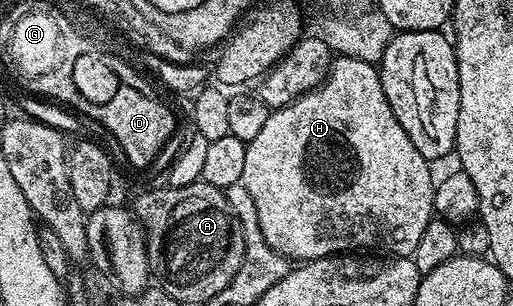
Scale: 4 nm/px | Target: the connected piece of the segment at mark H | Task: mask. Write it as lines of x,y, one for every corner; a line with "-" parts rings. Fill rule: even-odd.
336,56
326,79
312,93
298,97
284,109
272,111
269,119
265,119
265,127
261,127
261,132
253,135
253,139
247,142
245,171
241,183
245,191
249,191
249,196
257,207
257,223
261,227
261,235
265,235
265,243
269,243
273,251
292,262
315,261
318,257
343,255
348,251
382,251
387,255
411,257
417,251
417,243
421,243
421,235
425,232
425,227
429,227
435,213
436,182
433,177
431,181
430,168
432,166
427,158
421,155
421,151
417,151
417,147
413,147
413,139
405,135
405,127
397,123
393,107
389,107
389,99
385,99
385,87
381,87
378,68
361,59

